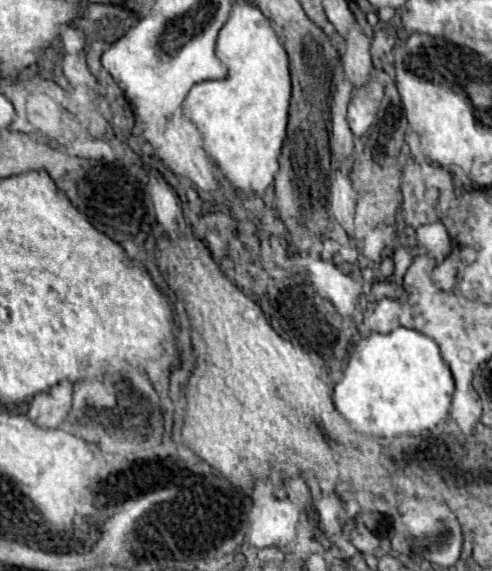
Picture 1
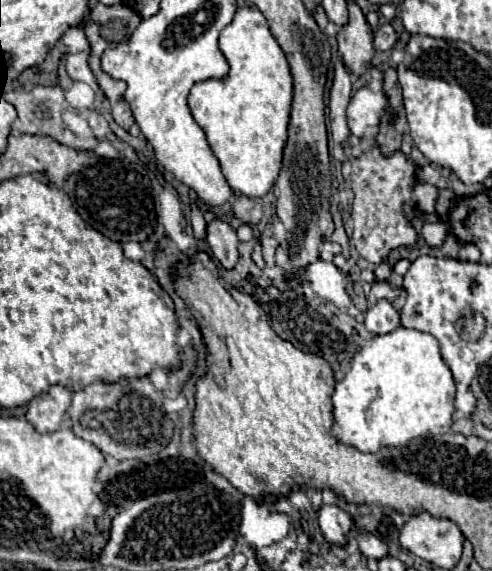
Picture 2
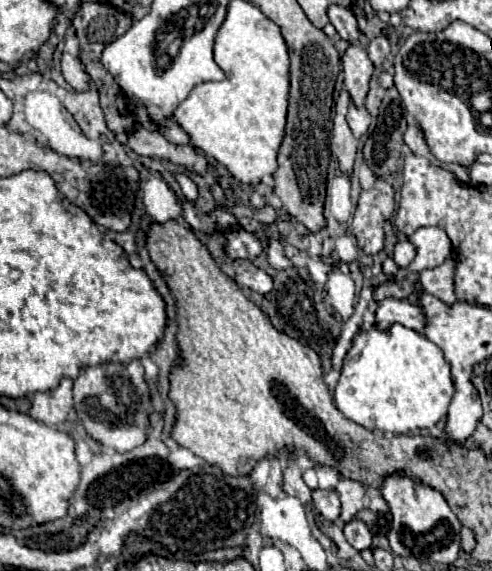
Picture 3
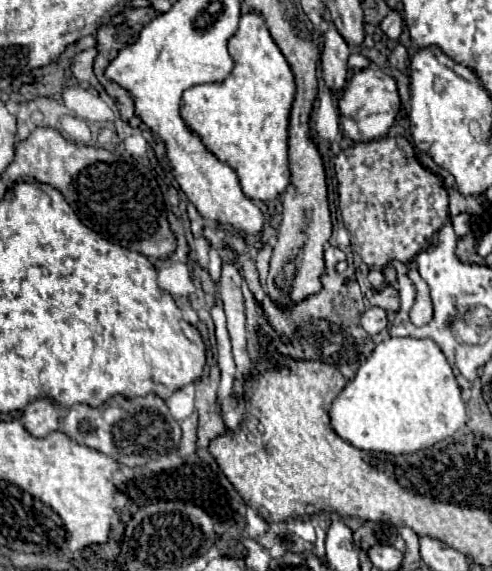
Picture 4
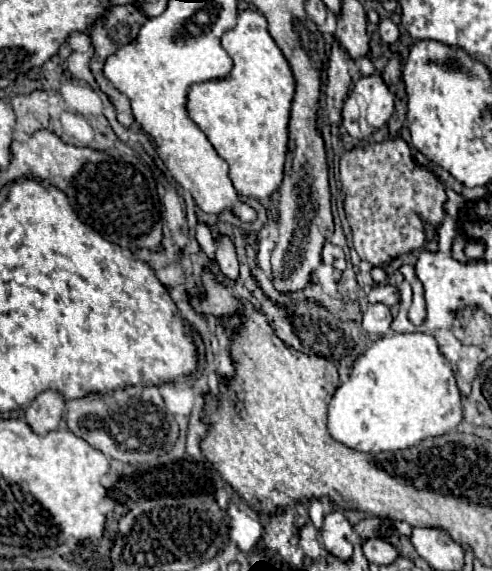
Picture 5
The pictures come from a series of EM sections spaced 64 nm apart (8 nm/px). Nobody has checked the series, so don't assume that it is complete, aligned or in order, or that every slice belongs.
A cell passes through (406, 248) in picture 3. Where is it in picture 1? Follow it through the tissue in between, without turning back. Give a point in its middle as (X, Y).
(402, 261)

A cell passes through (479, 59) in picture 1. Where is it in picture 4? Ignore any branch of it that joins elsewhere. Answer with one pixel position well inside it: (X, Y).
(450, 116)

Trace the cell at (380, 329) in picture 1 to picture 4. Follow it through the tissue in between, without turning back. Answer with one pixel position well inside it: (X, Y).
(374, 321)

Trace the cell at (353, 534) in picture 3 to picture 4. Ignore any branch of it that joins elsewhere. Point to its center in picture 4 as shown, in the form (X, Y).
(389, 559)

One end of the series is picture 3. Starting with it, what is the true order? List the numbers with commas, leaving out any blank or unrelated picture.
3, 1, 2, 5, 4

